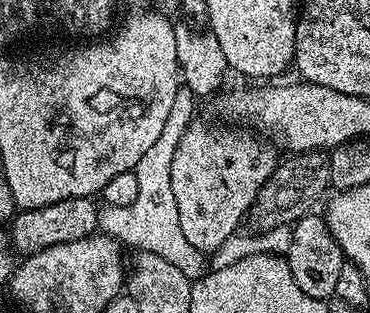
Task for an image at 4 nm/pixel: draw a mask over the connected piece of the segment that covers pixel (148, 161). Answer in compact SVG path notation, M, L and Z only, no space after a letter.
M179 24L174 27L174 31L181 80L184 87L181 87L174 95L174 103L170 106L170 115L166 118L166 124L162 127L157 141L146 150L146 155L142 155L142 159L136 164L134 172L138 179L138 195L134 195L134 203L130 203L130 207L114 207L113 205L101 204L98 208L98 229L105 237L115 238L121 246L128 248L129 245L132 251L162 255L162 259L167 259L173 267L181 271L182 275L196 280L204 277L210 271L209 258L202 251L198 251L198 247L190 247L186 235L182 235L182 222L178 220L178 202L174 200L173 184L170 183L170 167L174 164L174 151L178 151L178 143L182 143L182 135L186 135L186 127L197 116L194 94L204 97L216 92L229 68L226 57L221 47L218 46L217 37L210 31L203 31L204 33L202 33L186 25Z

